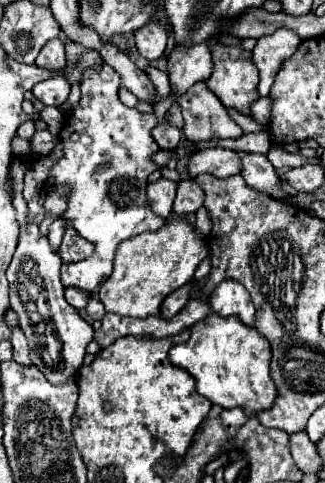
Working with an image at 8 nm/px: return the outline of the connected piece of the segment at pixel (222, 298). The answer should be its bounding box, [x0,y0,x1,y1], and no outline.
[210,279,256,327]

